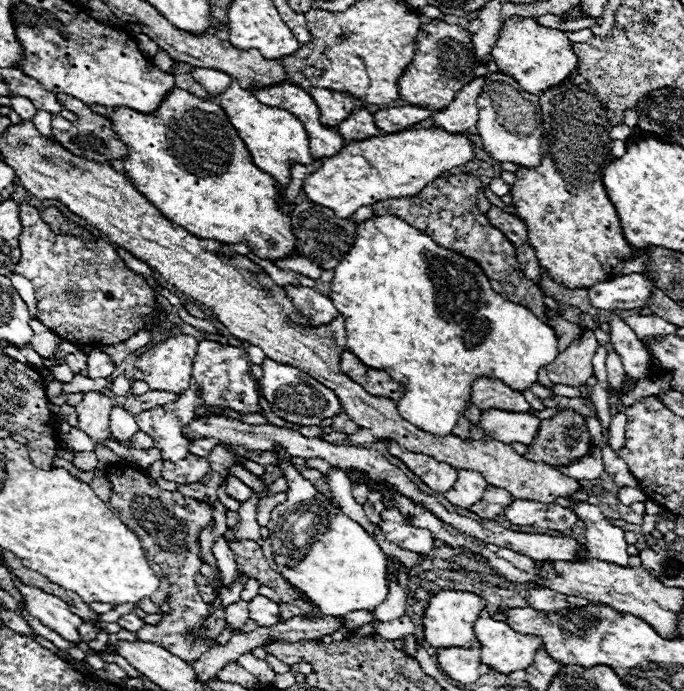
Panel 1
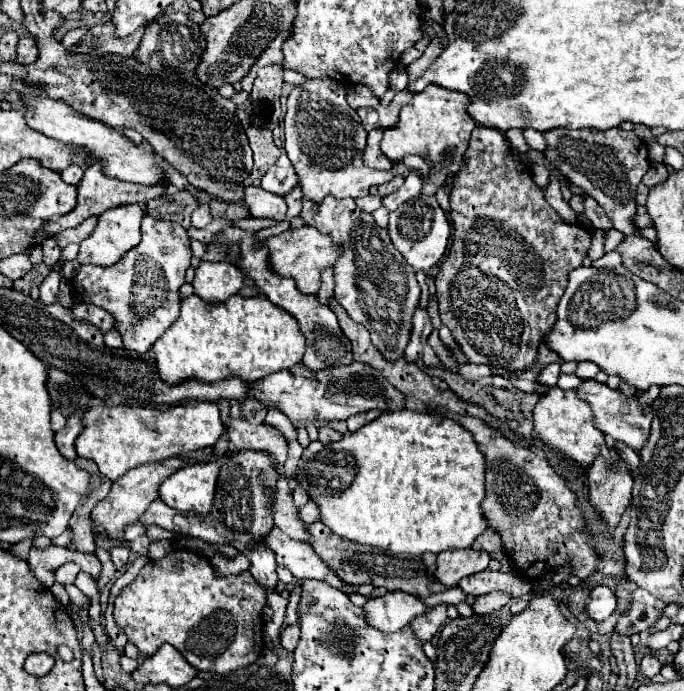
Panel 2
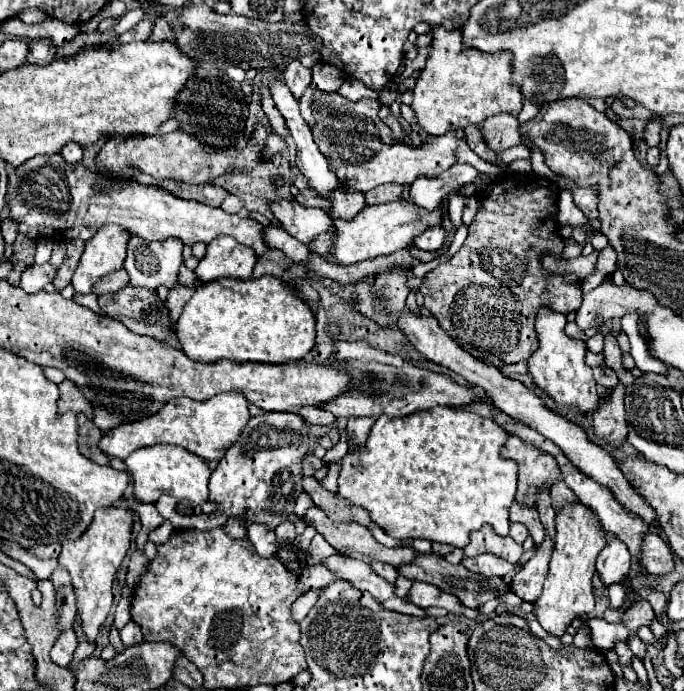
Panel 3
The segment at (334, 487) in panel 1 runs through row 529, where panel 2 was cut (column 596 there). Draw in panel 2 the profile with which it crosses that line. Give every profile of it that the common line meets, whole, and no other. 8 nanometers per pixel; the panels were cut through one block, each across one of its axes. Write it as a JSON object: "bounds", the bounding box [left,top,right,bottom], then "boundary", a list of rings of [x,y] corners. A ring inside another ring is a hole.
{"bounds":[576,362,598,378],"boundary":[[[580,362],[578,364],[578,370],[576,370],[576,376],[580,376],[580,378],[594,378],[596,374],[598,374],[598,366],[594,364],[594,362]]]}

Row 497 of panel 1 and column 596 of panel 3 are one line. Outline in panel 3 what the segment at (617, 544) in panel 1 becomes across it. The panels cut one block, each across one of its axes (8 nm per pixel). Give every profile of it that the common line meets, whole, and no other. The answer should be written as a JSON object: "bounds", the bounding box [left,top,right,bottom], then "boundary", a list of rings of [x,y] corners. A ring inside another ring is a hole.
{"bounds":[596,536,630,586],"boundary":[[[614,536],[600,552],[600,558],[596,560],[596,570],[606,586],[610,586],[612,582],[620,582],[630,570],[628,546]]]}

